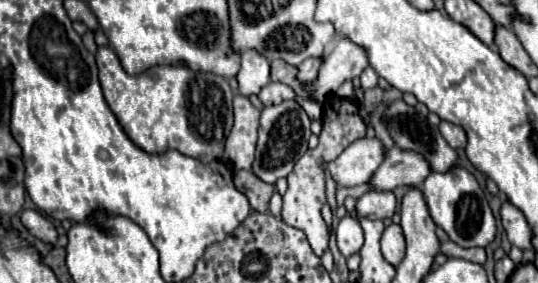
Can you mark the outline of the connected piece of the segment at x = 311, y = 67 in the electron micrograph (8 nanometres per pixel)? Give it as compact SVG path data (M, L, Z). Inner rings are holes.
M308 59L308 61L304 61L304 63L300 63L298 65L298 81L300 83L304 83L304 81L314 81L318 74L318 70L320 67L320 59Z

